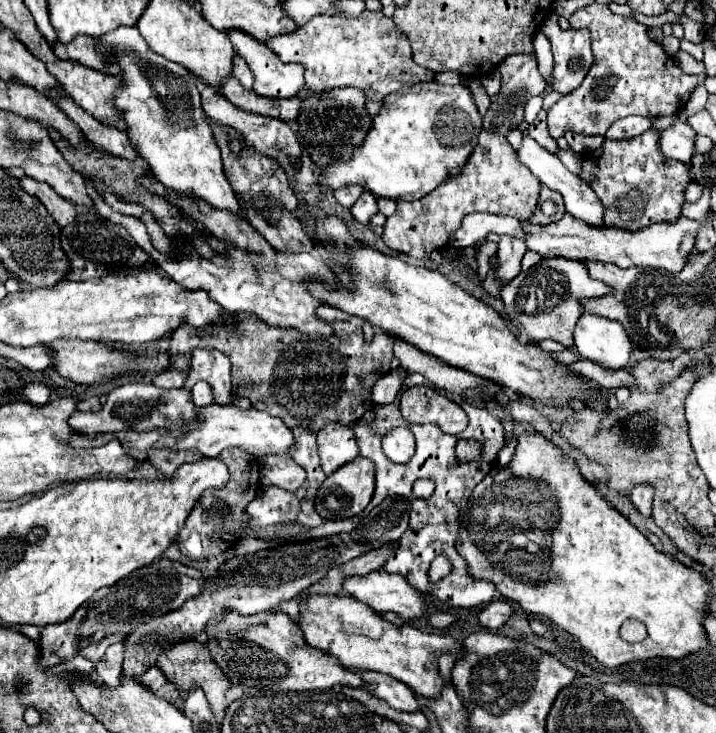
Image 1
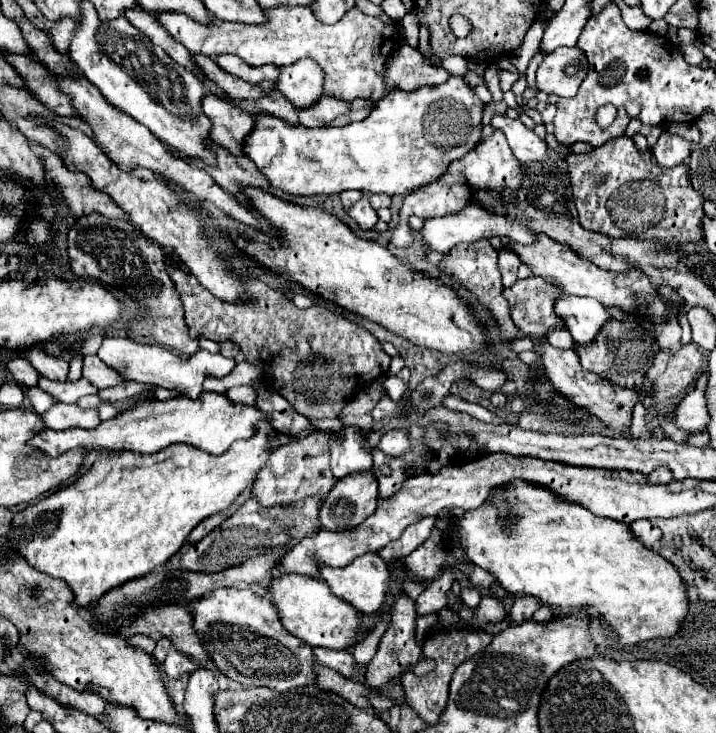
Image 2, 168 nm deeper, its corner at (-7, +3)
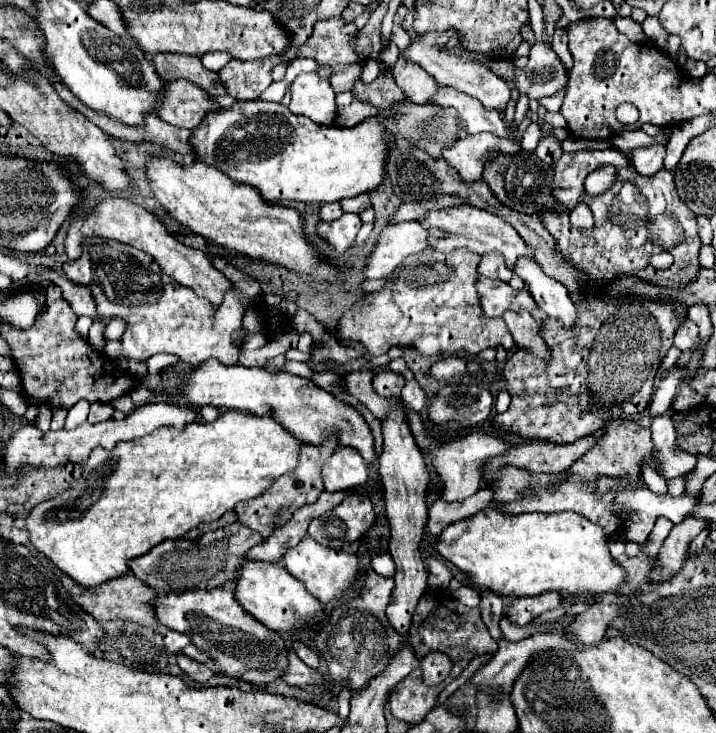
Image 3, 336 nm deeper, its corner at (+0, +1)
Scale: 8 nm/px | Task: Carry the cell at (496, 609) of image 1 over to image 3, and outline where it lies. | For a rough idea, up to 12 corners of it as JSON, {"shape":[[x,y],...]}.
{"shape":[[558,592],[514,598],[506,616],[516,626],[558,608]]}

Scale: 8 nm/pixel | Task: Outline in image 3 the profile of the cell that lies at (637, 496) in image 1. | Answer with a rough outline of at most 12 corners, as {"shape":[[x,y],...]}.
{"shape":[[668,414],[652,420],[656,472],[676,478],[696,466],[678,450]]}

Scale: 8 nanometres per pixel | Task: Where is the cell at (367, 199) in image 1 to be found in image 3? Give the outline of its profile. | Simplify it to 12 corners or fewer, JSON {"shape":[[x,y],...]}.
{"shape":[[342,214],[328,224],[320,222],[318,236],[338,252],[354,244],[362,220]]}

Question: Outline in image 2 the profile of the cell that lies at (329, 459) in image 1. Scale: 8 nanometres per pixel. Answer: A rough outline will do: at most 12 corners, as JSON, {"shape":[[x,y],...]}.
{"shape":[[355,430],[329,440],[337,480],[371,470],[371,446]]}

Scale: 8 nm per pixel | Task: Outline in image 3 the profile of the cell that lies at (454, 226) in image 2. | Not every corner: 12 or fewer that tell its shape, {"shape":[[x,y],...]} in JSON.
{"shape":[[418,220],[382,230],[366,278],[390,276],[406,256],[430,248],[442,230]]}

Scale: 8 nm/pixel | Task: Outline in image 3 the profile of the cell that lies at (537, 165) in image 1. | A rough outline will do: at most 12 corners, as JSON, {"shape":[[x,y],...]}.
{"shape":[[440,90],[430,102],[452,106],[468,134],[490,132],[522,142],[496,110],[456,90]]}

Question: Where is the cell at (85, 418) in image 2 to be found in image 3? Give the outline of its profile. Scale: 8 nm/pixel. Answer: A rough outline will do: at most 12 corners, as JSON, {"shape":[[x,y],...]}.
{"shape":[[110,403],[90,405],[91,424],[111,419],[115,409]]}

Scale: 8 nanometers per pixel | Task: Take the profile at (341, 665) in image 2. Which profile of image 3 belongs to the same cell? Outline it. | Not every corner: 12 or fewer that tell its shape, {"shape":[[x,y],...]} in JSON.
{"shape":[[300,640],[292,642],[294,652],[310,668],[320,668],[322,658]]}

